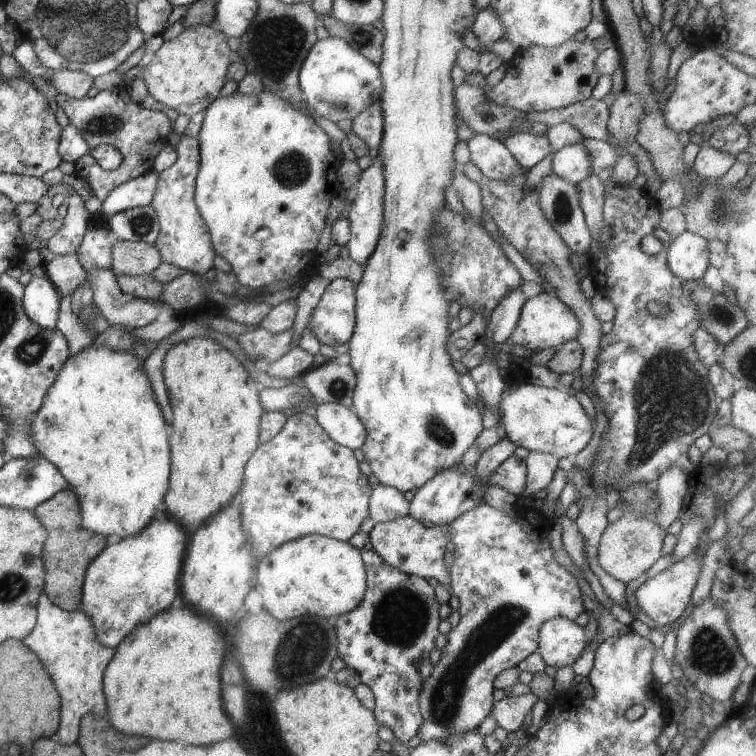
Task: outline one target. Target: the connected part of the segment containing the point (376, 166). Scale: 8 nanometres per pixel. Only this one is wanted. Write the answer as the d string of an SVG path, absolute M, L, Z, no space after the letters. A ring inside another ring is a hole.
M377 158L374 164L361 172L359 181L356 183L357 194L351 202L351 207L346 217L349 220L351 232L350 240L347 242L349 257L363 265L373 253L380 238L385 195L385 178L383 172L384 165L380 158Z

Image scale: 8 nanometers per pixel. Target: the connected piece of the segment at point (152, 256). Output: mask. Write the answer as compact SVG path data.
M114 239L111 252L111 270L119 274L143 275L155 271L163 262L160 249L147 242Z

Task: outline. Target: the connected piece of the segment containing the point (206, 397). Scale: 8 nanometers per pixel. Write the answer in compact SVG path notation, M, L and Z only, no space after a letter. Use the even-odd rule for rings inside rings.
M197 336L172 344L165 354L163 377L174 410L174 432L170 436L172 472L166 494L166 512L180 522L182 528L198 528L234 500L244 480L244 466L260 444L260 417L265 412L259 397L261 386L250 377L240 360L217 340Z

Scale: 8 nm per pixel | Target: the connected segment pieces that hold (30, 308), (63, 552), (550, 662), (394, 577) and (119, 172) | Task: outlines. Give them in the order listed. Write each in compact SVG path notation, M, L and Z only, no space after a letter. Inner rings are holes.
M33 277L25 286L22 299L24 310L32 322L45 329L57 329L60 292L46 277Z
M72 488L62 489L39 504L34 512L38 520L48 531L48 538L44 543L43 561L45 566L45 587L50 600L67 611L76 611L81 602L81 588L85 581L85 572L92 559L100 554L110 543L106 536L88 532L81 525L81 508L77 494Z
M556 617L541 626L536 652L541 654L546 665L559 669L572 666L586 650L586 644L586 634L581 626L567 618Z
M361 549L361 557L367 574L367 587L360 604L336 619L339 657L375 694L373 713L379 726L387 726L398 740L406 744L413 736L419 734L419 728L423 723L419 709L419 694L423 681L418 666L435 648L441 621L439 615L441 604L436 598L435 589L425 578L394 569L374 550Z
M127 86L99 91L91 98L75 99L67 94L58 93L56 100L58 106L61 106L67 114L69 122L83 134L90 149L101 144L112 144L123 156L122 163L115 170L102 169L89 152L74 163L75 172L72 178L84 178L92 188L94 195L101 201L114 188L152 170L156 155L168 143L168 134L172 129L172 122L168 116L159 110L155 111L134 103Z

